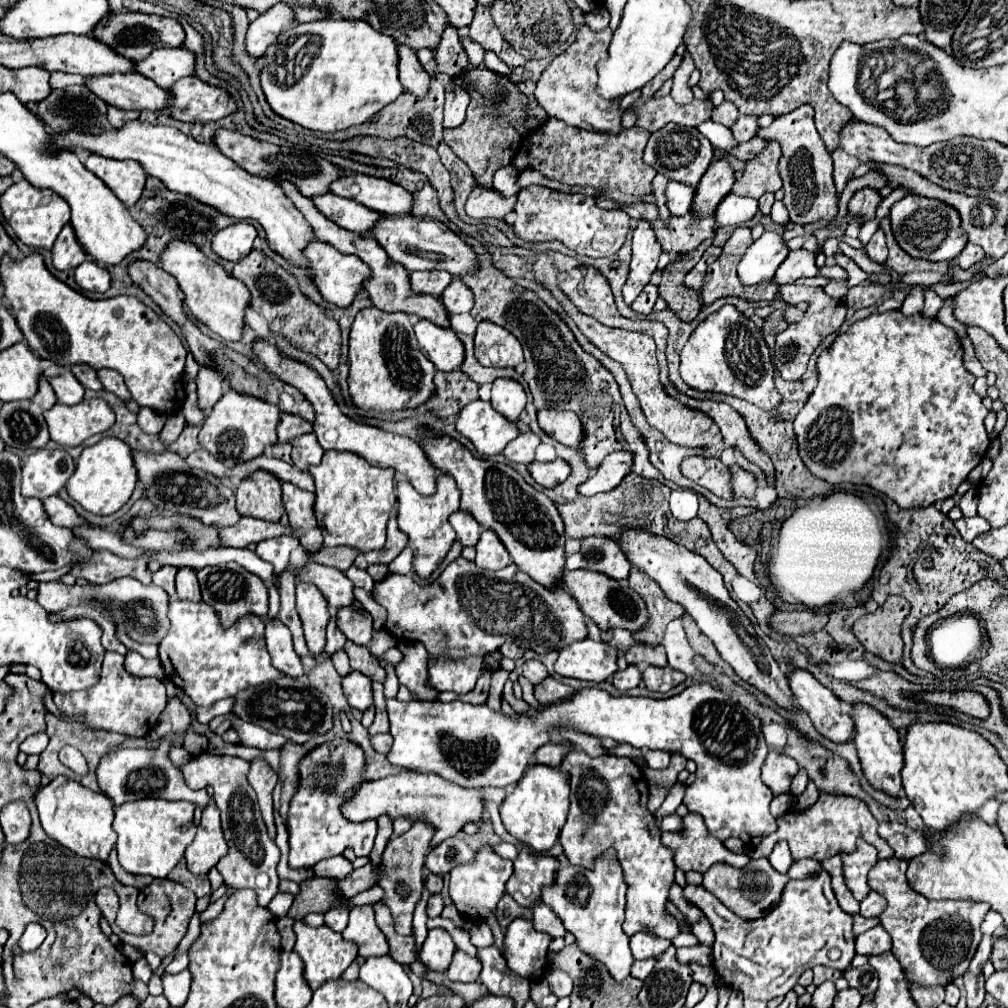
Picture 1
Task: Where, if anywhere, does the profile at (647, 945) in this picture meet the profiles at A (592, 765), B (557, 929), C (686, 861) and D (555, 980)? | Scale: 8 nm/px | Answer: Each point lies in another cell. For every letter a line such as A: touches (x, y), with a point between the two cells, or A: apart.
A: touches (662, 937)
B: apart
C: apart
D: apart

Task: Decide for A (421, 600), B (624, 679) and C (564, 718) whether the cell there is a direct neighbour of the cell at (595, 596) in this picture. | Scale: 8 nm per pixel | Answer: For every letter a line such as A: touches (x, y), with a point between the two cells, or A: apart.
A: touches (572, 598)
B: apart
C: apart

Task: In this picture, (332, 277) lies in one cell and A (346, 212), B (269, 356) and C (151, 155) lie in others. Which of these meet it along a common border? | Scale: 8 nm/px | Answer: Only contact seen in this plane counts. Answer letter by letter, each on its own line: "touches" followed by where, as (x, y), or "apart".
A: apart
B: apart
C: touches (304, 255)

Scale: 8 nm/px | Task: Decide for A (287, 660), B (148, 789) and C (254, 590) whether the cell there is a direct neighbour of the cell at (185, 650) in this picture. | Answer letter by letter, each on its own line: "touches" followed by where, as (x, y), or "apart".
A: touches (269, 652)
B: apart
C: touches (233, 620)

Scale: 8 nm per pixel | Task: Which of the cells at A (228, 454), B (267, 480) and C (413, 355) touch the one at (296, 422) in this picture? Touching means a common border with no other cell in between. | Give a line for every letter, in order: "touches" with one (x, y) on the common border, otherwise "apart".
A: touches (276, 427)
B: apart
C: apart

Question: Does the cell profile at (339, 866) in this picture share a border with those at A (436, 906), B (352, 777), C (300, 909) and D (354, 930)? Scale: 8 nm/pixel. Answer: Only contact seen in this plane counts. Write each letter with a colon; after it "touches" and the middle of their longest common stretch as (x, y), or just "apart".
A: apart
B: touches (326, 859)
C: touches (327, 877)
D: apart

